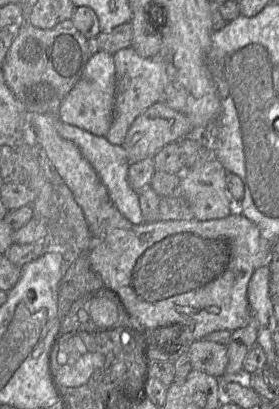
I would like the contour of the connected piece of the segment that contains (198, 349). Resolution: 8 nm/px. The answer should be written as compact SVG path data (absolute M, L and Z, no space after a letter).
M206 339L193 341L187 347L193 369L222 378L227 366L227 346Z

